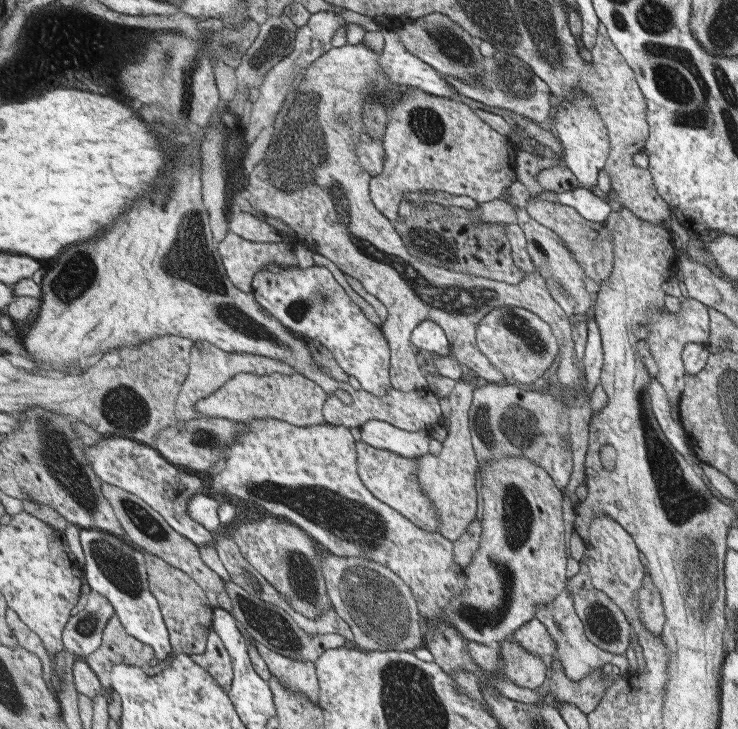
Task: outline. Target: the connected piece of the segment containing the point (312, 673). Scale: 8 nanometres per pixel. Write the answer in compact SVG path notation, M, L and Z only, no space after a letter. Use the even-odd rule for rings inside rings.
M256 643L271 671L281 679L285 687L294 692L303 692L315 705L319 704L320 683L313 662L294 660L272 650L265 644Z

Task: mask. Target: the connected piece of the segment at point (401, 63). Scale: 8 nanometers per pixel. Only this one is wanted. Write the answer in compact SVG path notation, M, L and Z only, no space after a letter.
M382 28L385 45L380 64L385 75L399 85L413 87L438 97L458 100L458 92L435 68L411 53L395 30Z

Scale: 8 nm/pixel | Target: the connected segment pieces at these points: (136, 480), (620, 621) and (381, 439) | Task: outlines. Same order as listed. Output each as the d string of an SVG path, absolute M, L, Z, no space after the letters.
M112 436L90 449L88 461L92 462L92 467L105 482L143 498L164 516L169 525L196 544L200 546L216 544L216 534L206 529L200 522L194 521L190 515L192 497L209 492L209 489L198 476L186 475L178 466L166 460L152 445L130 438Z
M582 563L579 573L568 586L568 593L572 596L573 605L577 615L581 618L585 628L585 635L590 642L593 642L598 648L610 652L613 655L625 655L629 646L631 633L631 624L622 612L622 609L610 599L604 592L597 590L590 582L591 576L588 574L588 567Z
M368 421L360 427L361 442L373 448L388 450L404 458L418 458L430 453L433 430L408 432L384 421Z

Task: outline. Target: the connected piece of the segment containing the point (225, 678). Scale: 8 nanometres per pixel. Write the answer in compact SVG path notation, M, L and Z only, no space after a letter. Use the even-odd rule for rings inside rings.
M214 630L209 638L208 650L204 654L193 655L193 657L218 680L230 695L235 685L235 662L220 633Z

